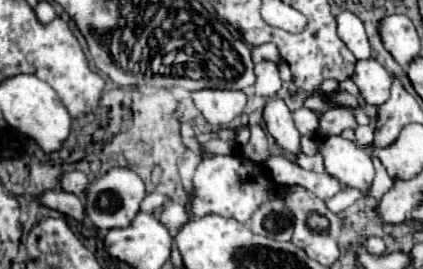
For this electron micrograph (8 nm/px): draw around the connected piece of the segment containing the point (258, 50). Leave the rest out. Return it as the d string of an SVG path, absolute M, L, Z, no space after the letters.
M266 43L258 47L253 47L252 60L254 64L263 60L270 60L277 64L283 62L278 48L272 43Z

